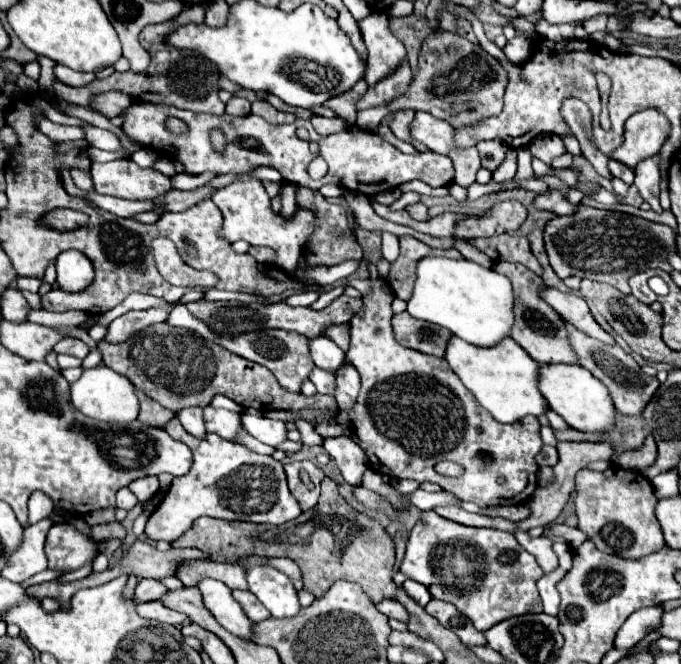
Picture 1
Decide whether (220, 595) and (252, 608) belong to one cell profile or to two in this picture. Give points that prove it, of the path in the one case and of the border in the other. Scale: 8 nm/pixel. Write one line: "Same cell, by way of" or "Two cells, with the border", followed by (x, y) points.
Two cells, with the border (231, 589), (233, 599), (241, 606), (241, 611), (244, 611), (244, 614), (248, 616), (248, 618), (252, 620), (253, 623)

